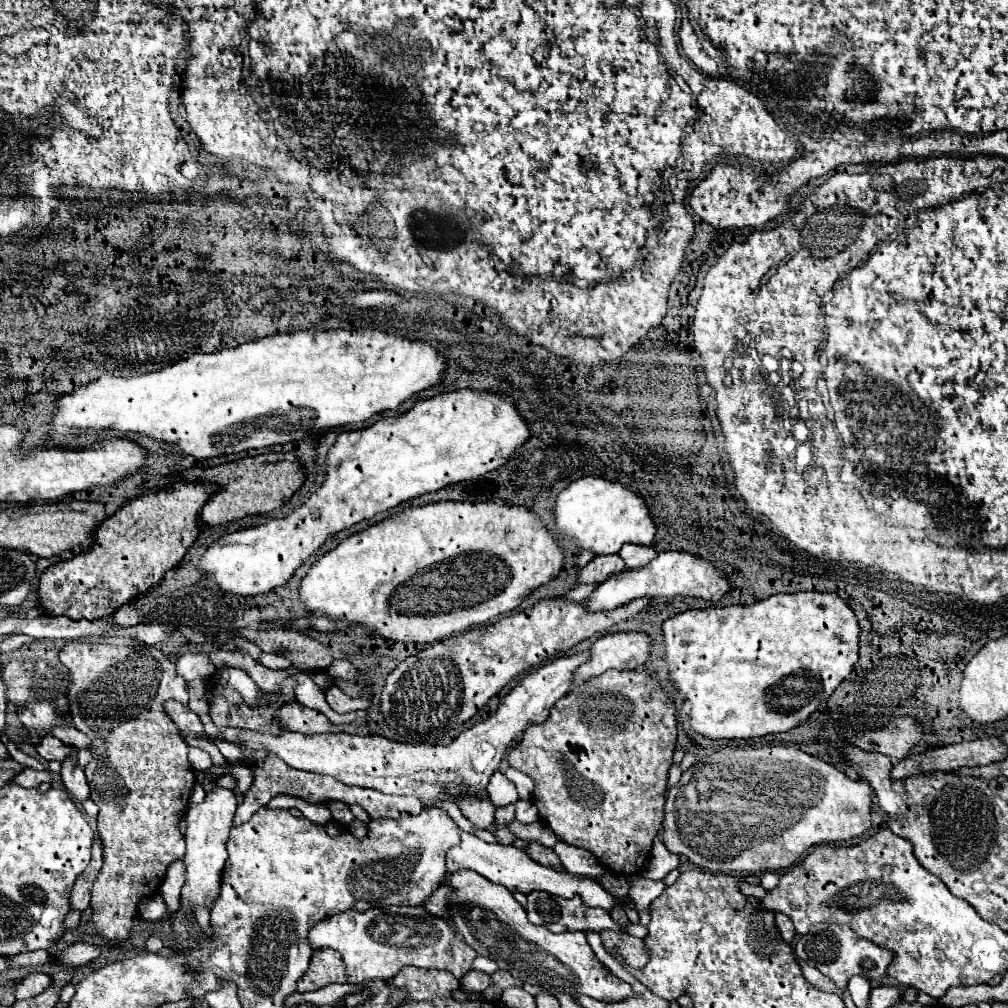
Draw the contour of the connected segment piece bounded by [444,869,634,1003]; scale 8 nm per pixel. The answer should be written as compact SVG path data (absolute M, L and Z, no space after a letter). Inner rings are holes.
M468 869L448 873L444 883L448 883L448 887L454 891L448 899L448 913L456 925L456 931L462 933L464 941L478 955L494 959L498 967L510 971L514 979L542 987L546 991L562 989L562 993L570 995L582 993L606 1003L634 997L628 983L620 981L614 973L610 973L610 969L604 969L604 965L590 949L584 933L552 933L530 923L526 909L512 897L506 887L488 883L488 879Z

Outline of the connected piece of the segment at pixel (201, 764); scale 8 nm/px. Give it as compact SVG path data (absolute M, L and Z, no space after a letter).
M190 749L190 755L188 755L188 759L190 759L190 763L192 763L192 767L196 769L196 771L204 771L204 769L208 769L210 765L212 765L212 759L210 759L210 755L208 753L204 753L202 749Z

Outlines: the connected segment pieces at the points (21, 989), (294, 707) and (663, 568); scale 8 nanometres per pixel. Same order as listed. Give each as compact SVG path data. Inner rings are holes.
M32 973L22 983L16 985L14 995L16 995L16 999L30 999L30 997L36 997L36 995L44 993L48 987L50 987L50 977L48 975Z
M288 703L280 709L280 723L290 727L292 731L300 731L306 735L316 733L330 733L330 719L310 707L302 707L300 703Z
M666 551L652 559L646 567L638 569L624 569L622 573L612 575L608 581L596 587L596 591L588 599L588 609L596 611L612 611L632 599L638 597L676 597L676 595L690 595L702 597L708 601L720 601L724 593L730 591L730 579L712 563L702 557L696 557L688 551Z

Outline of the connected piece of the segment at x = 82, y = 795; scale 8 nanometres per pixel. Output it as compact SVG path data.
M74 747L72 755L68 755L68 759L62 761L62 781L64 781L64 787L66 791L78 799L78 801L84 801L88 799L90 795L90 789L88 789L88 783L86 783L86 775L84 775L84 769L78 767L78 749Z

